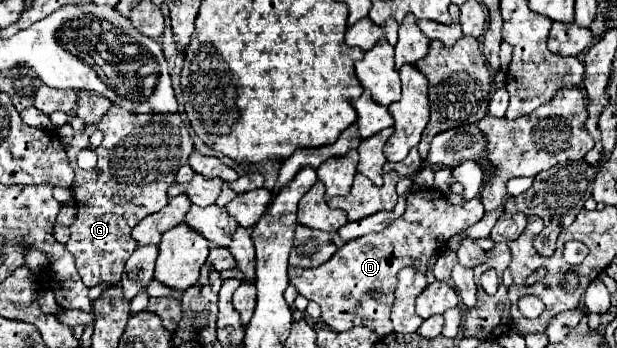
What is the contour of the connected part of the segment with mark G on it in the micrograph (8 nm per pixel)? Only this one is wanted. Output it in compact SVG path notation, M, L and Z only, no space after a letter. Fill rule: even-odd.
M112 104L112 108L106 112L106 116L102 116L100 122L88 124L82 132L74 134L74 140L70 142L66 152L68 162L76 172L72 182L76 220L70 226L70 240L66 244L66 250L74 256L76 270L88 288L120 282L124 264L138 246L130 236L134 226L144 216L154 214L168 204L170 198L166 190L174 184L178 168L188 162L192 150L192 136L178 112L134 114ZM94 130L104 132L104 142L98 148L90 144L90 134ZM82 148L96 152L96 168L78 168L76 156Z

